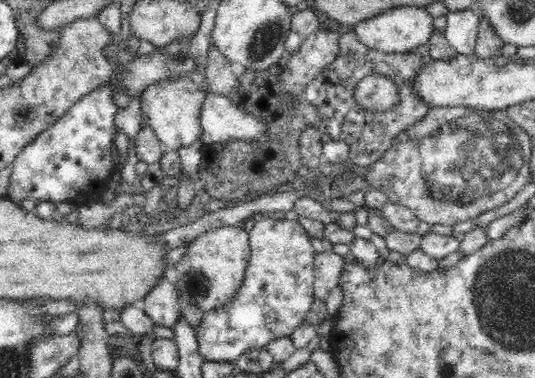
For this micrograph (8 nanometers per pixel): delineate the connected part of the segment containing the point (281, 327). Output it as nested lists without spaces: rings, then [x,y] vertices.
[[[271,217],[256,222],[248,232],[250,260],[239,291],[222,307],[204,311],[196,328],[199,353],[205,362],[237,362],[251,348],[290,336],[312,308],[314,294],[314,248],[312,236],[302,224]]]

